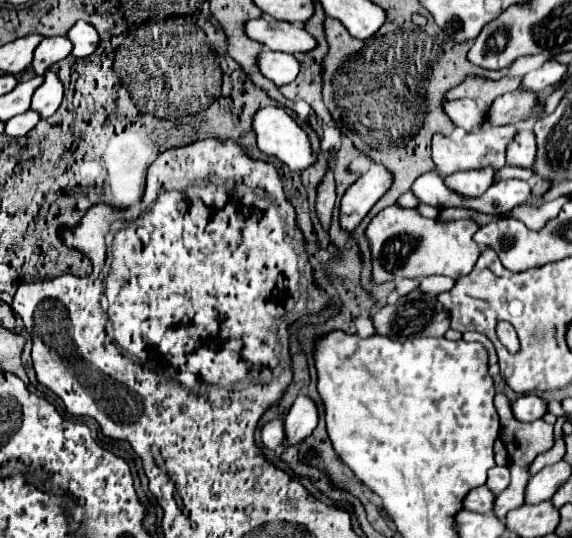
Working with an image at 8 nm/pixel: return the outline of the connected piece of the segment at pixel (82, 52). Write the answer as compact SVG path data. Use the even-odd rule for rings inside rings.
M85 21L75 23L69 29L67 37L73 43L73 53L71 55L75 55L75 57L89 57L91 51L95 51L99 47L99 33L97 33L97 29L93 25L85 23Z

